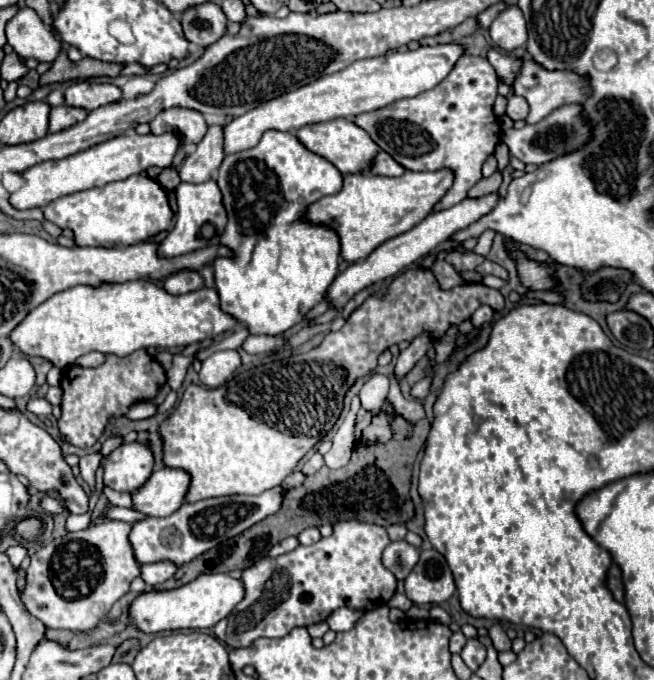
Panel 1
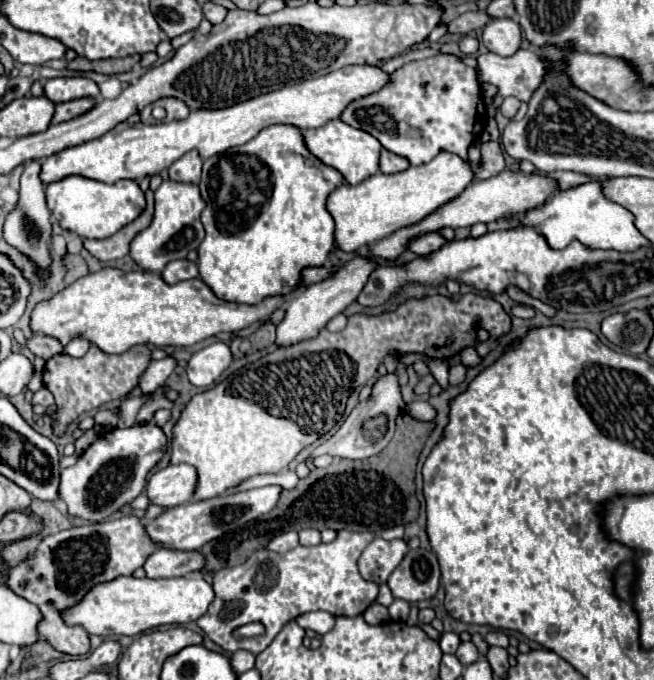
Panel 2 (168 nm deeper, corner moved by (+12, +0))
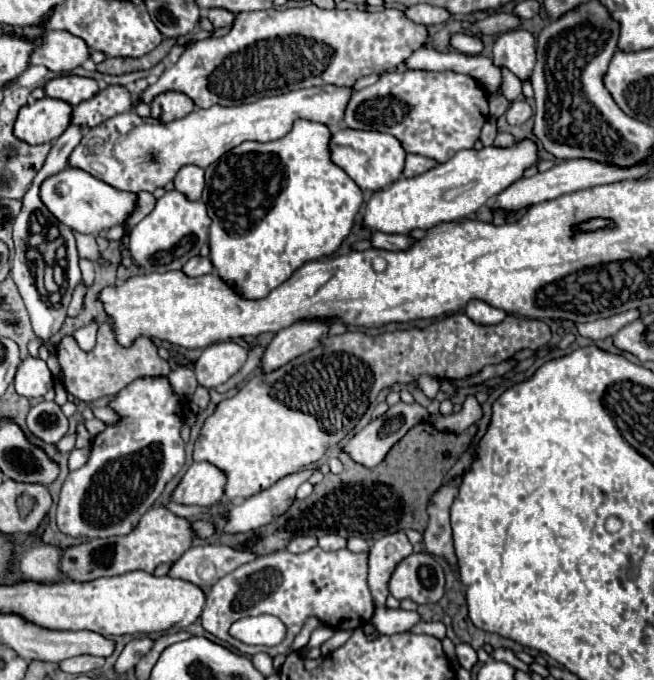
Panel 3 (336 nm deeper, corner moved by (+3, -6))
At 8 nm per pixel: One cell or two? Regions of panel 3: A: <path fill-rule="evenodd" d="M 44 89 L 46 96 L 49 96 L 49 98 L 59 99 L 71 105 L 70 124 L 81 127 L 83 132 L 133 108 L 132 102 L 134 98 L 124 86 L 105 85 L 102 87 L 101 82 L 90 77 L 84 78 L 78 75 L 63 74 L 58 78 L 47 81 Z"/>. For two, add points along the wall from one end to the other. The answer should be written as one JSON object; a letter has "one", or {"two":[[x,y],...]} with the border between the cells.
{"A":{"two":[[102,87],[91,97],[72,107]]}}

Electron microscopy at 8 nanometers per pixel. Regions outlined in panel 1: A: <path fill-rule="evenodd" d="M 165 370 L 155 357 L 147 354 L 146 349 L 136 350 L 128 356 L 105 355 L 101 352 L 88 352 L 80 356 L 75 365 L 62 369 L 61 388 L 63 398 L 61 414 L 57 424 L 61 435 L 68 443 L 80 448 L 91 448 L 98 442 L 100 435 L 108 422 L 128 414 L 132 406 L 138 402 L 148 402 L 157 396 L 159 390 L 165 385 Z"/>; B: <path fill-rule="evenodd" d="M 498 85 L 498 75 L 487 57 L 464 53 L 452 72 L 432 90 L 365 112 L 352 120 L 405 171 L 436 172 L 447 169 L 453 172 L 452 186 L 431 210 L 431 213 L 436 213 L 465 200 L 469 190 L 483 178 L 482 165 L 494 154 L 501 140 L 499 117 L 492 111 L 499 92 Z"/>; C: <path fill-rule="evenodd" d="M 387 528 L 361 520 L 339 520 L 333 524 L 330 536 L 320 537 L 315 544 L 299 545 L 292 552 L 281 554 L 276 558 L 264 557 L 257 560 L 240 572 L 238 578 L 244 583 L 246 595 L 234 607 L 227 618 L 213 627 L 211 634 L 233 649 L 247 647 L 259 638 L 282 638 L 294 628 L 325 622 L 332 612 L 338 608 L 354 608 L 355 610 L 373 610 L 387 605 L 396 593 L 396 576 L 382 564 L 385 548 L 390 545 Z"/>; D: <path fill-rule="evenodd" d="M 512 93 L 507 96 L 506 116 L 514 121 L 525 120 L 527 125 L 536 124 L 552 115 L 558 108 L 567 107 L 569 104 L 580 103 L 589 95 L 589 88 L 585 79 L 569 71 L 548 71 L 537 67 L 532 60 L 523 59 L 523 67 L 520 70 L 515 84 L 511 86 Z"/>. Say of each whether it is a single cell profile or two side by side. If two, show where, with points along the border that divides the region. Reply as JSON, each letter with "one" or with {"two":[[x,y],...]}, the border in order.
{"A":{"two":[[106,355],[105,360],[95,367],[75,365]]},"B":"one","C":"one","D":{"two":[[512,93],[521,95],[527,101],[528,112],[526,119]]}}

